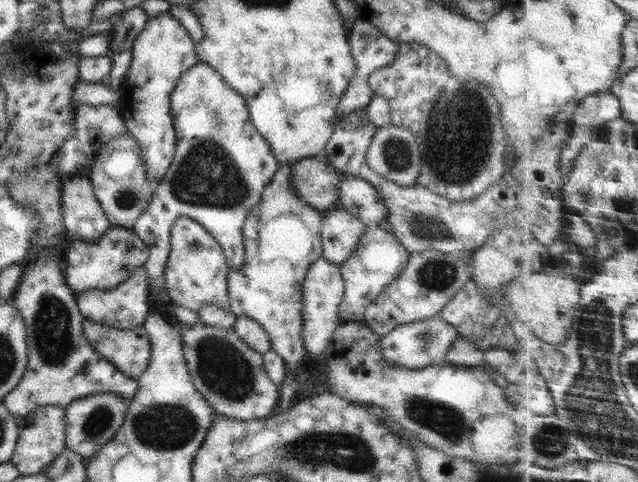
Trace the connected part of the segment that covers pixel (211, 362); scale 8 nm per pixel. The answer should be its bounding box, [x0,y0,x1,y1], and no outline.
[172,322,279,421]

